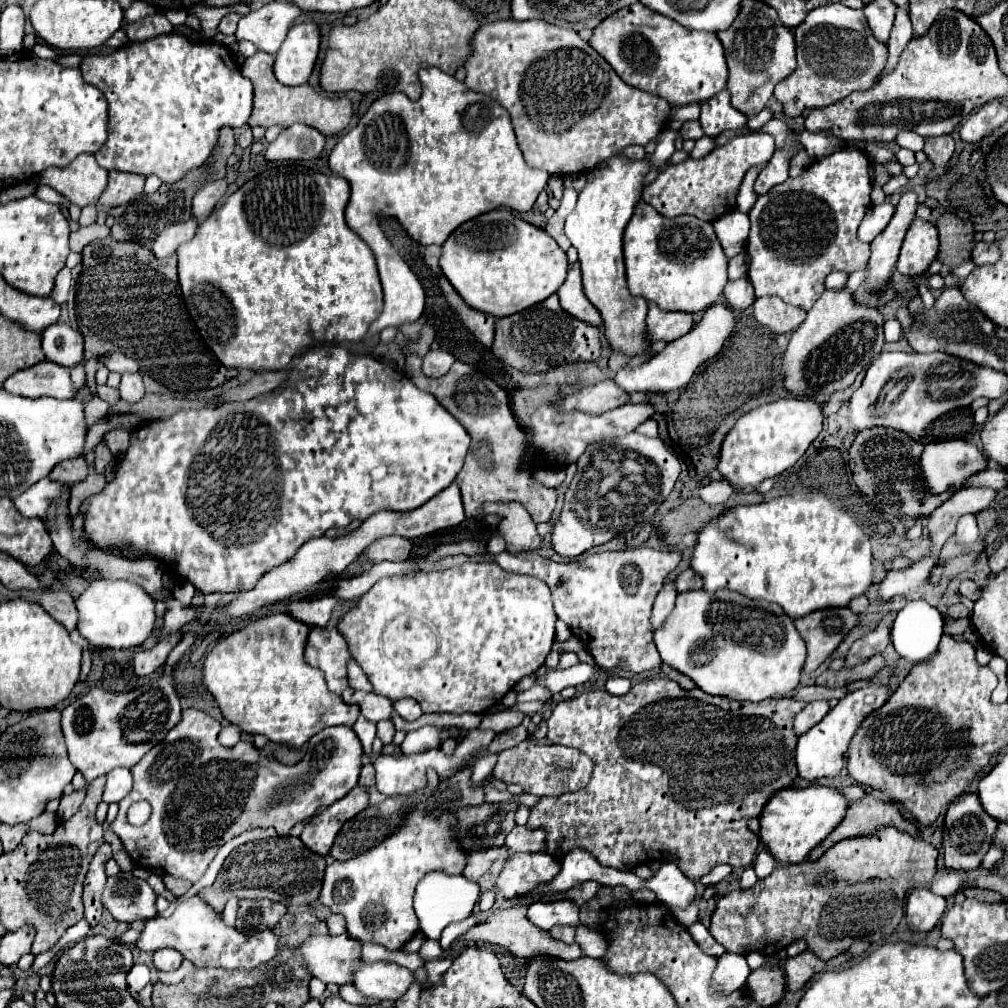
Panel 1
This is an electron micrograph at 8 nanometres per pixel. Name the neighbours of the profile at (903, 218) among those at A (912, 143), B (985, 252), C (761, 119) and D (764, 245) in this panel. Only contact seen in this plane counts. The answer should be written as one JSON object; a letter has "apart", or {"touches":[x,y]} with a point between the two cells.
{"A":"apart","B":"apart","C":"apart","D":{"touches":[869,253]}}

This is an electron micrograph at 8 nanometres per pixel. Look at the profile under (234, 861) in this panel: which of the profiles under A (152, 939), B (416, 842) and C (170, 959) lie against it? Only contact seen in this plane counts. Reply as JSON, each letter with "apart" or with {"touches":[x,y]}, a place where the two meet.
{"A":{"touches":[208,904]},"B":{"touches":[322,882]},"C":"apart"}

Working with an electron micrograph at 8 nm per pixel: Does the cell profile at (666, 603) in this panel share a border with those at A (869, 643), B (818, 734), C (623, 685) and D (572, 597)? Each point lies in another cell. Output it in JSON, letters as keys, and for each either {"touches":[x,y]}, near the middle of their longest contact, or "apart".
{"A":"apart","B":"apart","C":"apart","D":{"touches":[653,603]}}

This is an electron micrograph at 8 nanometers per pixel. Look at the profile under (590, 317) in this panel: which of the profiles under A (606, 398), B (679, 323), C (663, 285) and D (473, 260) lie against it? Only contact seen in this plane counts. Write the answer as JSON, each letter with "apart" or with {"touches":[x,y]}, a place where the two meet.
{"A":"apart","B":"apart","C":"apart","D":{"touches":[564,280]}}

